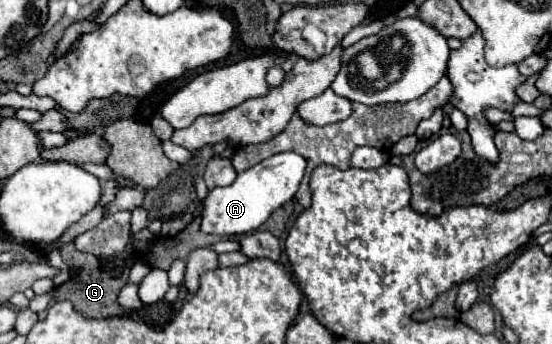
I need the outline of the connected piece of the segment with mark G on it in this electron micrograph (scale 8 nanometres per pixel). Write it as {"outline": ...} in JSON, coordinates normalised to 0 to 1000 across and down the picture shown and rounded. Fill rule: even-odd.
{"outline":[[[120,709],[112,721],[112,756],[130,779],[130,802],[98,837],[98,855],[94,855],[94,872],[91,884],[105,878],[105,872],[127,872],[134,878],[138,901],[149,901],[149,913],[156,913],[156,924],[188,924],[188,919],[225,919],[232,901],[225,890],[214,884],[214,849],[221,843],[221,831],[232,820],[232,797],[236,797],[236,779],[243,767],[239,750],[228,756],[228,785],[207,808],[199,797],[192,797],[185,779],[181,779],[181,762],[174,744],[167,738],[156,738],[156,733],[145,733],[138,727],[134,709]]]}

